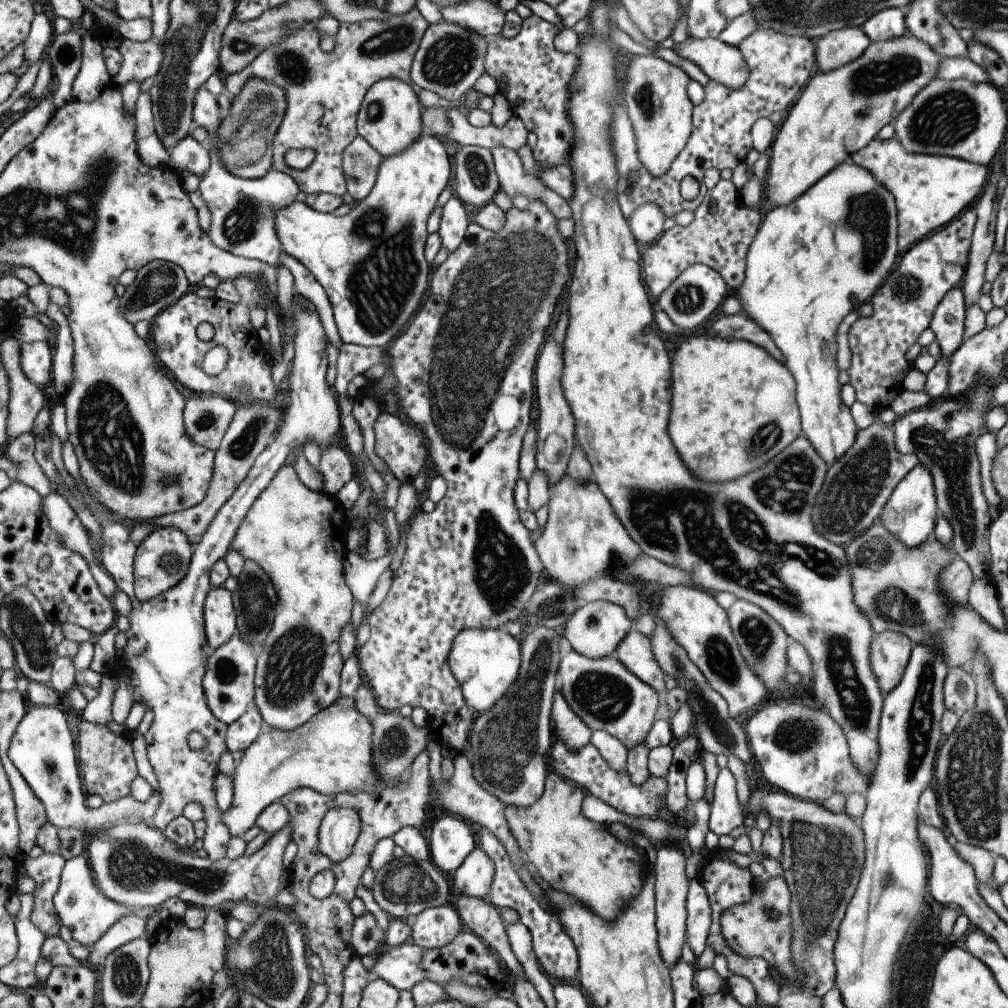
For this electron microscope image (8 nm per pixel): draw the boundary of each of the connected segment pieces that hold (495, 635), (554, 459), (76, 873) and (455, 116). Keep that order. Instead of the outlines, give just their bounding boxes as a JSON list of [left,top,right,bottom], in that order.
[[451,628,523,714],[537,336,575,486],[55,854,135,952],[449,108,529,152]]

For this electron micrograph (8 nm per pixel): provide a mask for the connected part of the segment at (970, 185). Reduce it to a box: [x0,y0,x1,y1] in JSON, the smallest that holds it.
[849,138,987,256]

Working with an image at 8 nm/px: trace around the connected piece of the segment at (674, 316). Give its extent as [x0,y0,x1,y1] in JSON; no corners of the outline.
[655,264,729,332]

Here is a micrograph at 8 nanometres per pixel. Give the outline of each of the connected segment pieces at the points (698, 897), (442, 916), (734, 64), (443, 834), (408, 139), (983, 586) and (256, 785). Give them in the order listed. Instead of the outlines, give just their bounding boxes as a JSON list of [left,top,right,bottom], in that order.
[[685,880,711,958],[413,906,465,950],[673,38,749,90],[431,816,479,878],[359,76,425,158],[967,578,1005,632],[223,698,389,838]]

